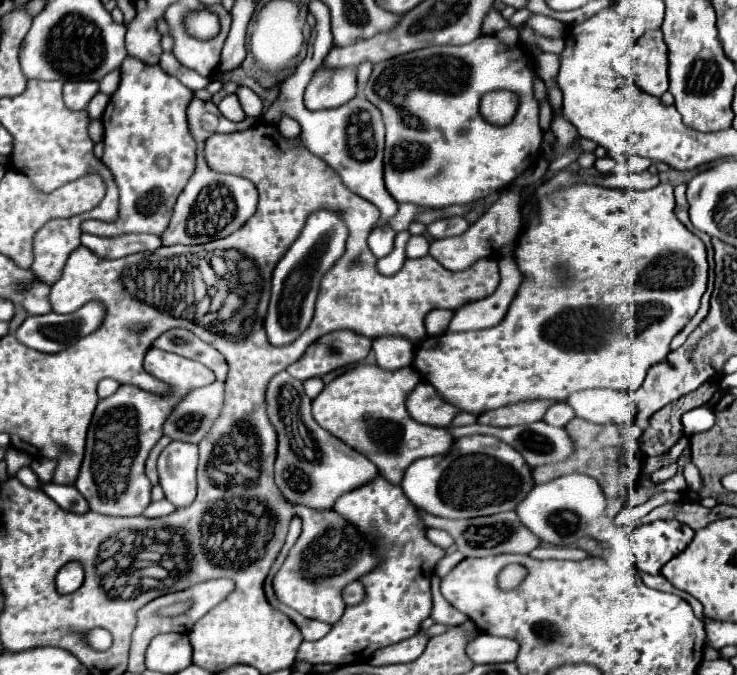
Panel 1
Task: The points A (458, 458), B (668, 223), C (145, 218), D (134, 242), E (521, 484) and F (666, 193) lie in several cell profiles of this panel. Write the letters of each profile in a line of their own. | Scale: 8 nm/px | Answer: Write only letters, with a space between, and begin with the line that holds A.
A E
B F
C
D

